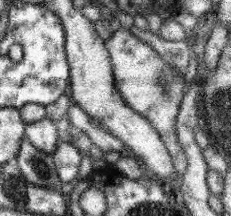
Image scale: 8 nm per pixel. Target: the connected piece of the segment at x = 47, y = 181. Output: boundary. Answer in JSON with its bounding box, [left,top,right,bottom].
[16,137,61,191]

